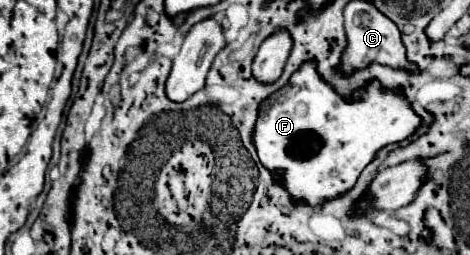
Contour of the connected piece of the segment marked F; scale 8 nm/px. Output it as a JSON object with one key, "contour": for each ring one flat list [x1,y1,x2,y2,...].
{"contour":[[309,61,301,65,285,89,263,103,253,141,267,169,285,169,281,179,297,203,321,205,323,199,335,199,349,191,381,147,407,139,419,123,421,119,403,95,387,91,377,81,359,89,353,103,343,101,319,77,315,61]]}

